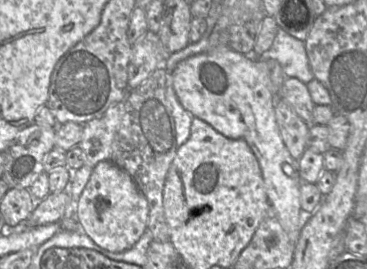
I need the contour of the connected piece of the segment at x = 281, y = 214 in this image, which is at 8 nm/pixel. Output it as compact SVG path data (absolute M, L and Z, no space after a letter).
M214 48L200 54L190 56L180 61L173 70L170 85L183 106L194 117L210 124L216 131L229 139L244 139L255 154L264 178L270 204L276 211L276 216L291 242L296 246L303 227L308 221L308 214L301 208L302 179L298 160L294 159L286 147L274 112L274 95L270 70L265 60L255 60L256 56L243 55L229 48Z

